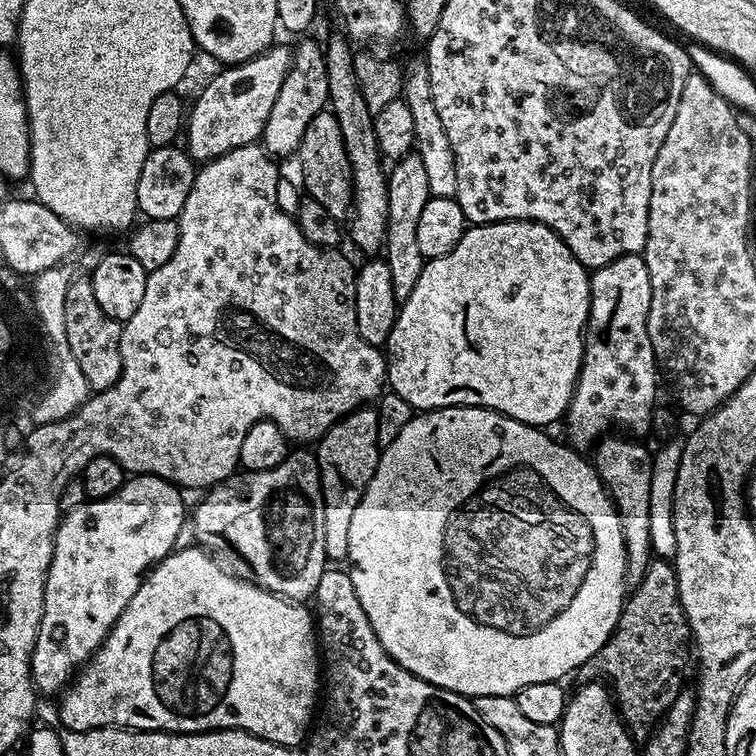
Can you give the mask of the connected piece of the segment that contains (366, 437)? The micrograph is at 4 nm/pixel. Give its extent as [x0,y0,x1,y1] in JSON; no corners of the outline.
[315,407,381,562]

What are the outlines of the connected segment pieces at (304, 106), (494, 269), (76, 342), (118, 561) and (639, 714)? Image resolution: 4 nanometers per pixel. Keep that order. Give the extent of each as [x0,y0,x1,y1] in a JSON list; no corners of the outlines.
[[261,37,329,158],[386,220,592,429],[66,275,122,392],[32,475,186,693],[578,558,693,742]]

